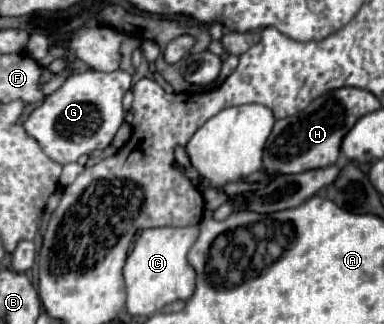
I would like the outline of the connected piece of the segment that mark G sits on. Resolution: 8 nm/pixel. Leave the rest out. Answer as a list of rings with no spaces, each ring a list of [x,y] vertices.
[[[87,70],[73,74],[63,82],[63,86],[45,98],[33,114],[25,120],[25,130],[41,144],[45,154],[59,164],[77,162],[79,156],[91,154],[97,148],[107,148],[117,134],[125,114],[121,100],[127,90],[131,90],[131,74],[115,70],[111,74]]]

